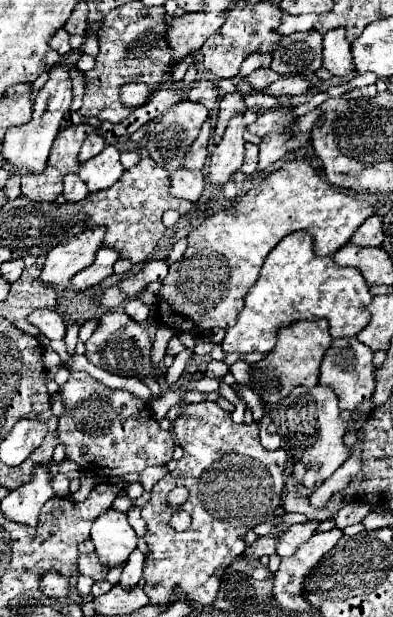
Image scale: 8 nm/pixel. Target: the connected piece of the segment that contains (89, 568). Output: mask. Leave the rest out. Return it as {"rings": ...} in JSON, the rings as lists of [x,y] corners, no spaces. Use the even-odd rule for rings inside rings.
{"rings":[[[81,554],[79,556],[79,574],[89,576],[93,580],[105,580],[107,568],[97,560],[97,554]]]}

